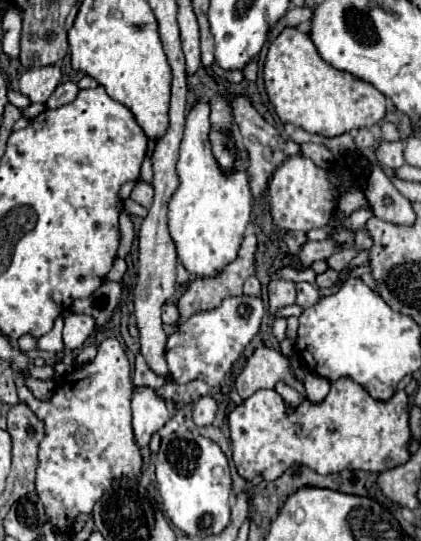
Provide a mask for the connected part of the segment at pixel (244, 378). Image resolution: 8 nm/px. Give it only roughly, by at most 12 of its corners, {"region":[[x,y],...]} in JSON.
{"region":[[257,348],[235,380],[245,400],[261,388],[285,382],[305,396],[291,374],[293,360]]}

